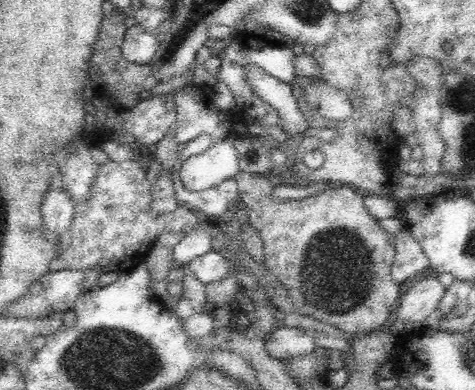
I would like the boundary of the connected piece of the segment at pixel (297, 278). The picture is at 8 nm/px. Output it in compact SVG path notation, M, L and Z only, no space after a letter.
M240 171L234 180L238 183L244 222L257 229L262 237L265 268L283 284L298 314L339 328L346 336L360 336L390 323L402 296L400 284L390 276L395 257L394 236L385 232L368 213L361 192L343 185L326 188L310 198L284 202L274 198L275 186L268 176Z

